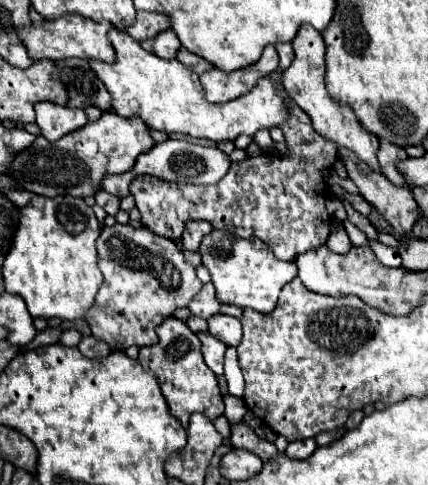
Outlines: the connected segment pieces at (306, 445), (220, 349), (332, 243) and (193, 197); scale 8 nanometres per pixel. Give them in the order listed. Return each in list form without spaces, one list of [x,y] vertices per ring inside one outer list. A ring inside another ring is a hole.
[[[308,438],[308,440],[290,442],[284,454],[290,456],[290,458],[296,458],[296,460],[304,460],[304,458],[308,458],[314,450],[316,450],[316,442],[314,442],[314,438]]]
[[[198,334],[200,342],[202,342],[202,354],[204,360],[208,364],[208,368],[216,374],[222,376],[224,374],[224,354],[226,354],[226,346],[216,340],[212,334]]]
[[[336,224],[332,228],[332,234],[330,234],[328,242],[326,242],[326,248],[330,248],[336,254],[346,254],[352,248],[352,242],[350,242],[350,238],[348,238],[348,234],[346,234],[342,224]]]
[[[290,102],[290,116],[287,121],[279,128],[284,134],[288,154],[272,154],[272,156],[264,154],[264,156],[232,162],[230,172],[214,186],[172,184],[156,176],[134,178],[134,182],[130,184],[130,194],[134,196],[136,208],[142,214],[142,224],[158,236],[178,240],[190,220],[206,220],[216,230],[236,232],[236,236],[242,238],[250,238],[250,236],[260,238],[280,260],[294,260],[296,254],[322,246],[330,234],[330,214],[326,210],[328,184],[324,180],[324,172],[326,168],[334,166],[338,158],[338,148],[334,142],[328,142],[314,132],[310,116],[306,116],[306,112],[294,102]]]

